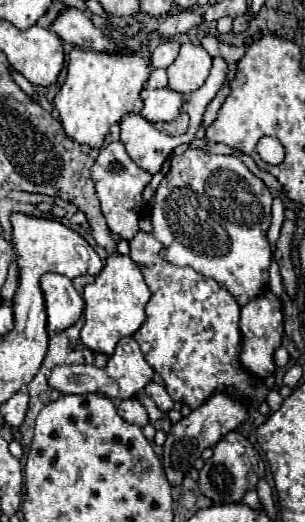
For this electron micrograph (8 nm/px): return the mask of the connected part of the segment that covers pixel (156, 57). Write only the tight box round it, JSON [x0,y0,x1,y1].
[150,40,180,68]

